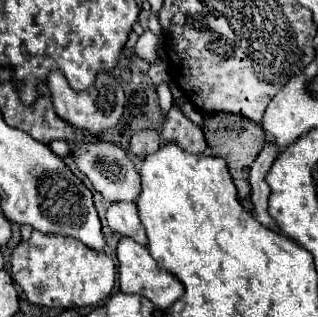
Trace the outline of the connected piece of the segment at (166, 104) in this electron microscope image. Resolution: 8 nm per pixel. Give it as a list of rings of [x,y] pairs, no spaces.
[[[161,84],[157,86],[157,94],[159,94],[159,102],[161,102],[161,112],[163,116],[169,112],[169,108],[173,106],[173,96],[171,96],[171,90],[167,84]]]

